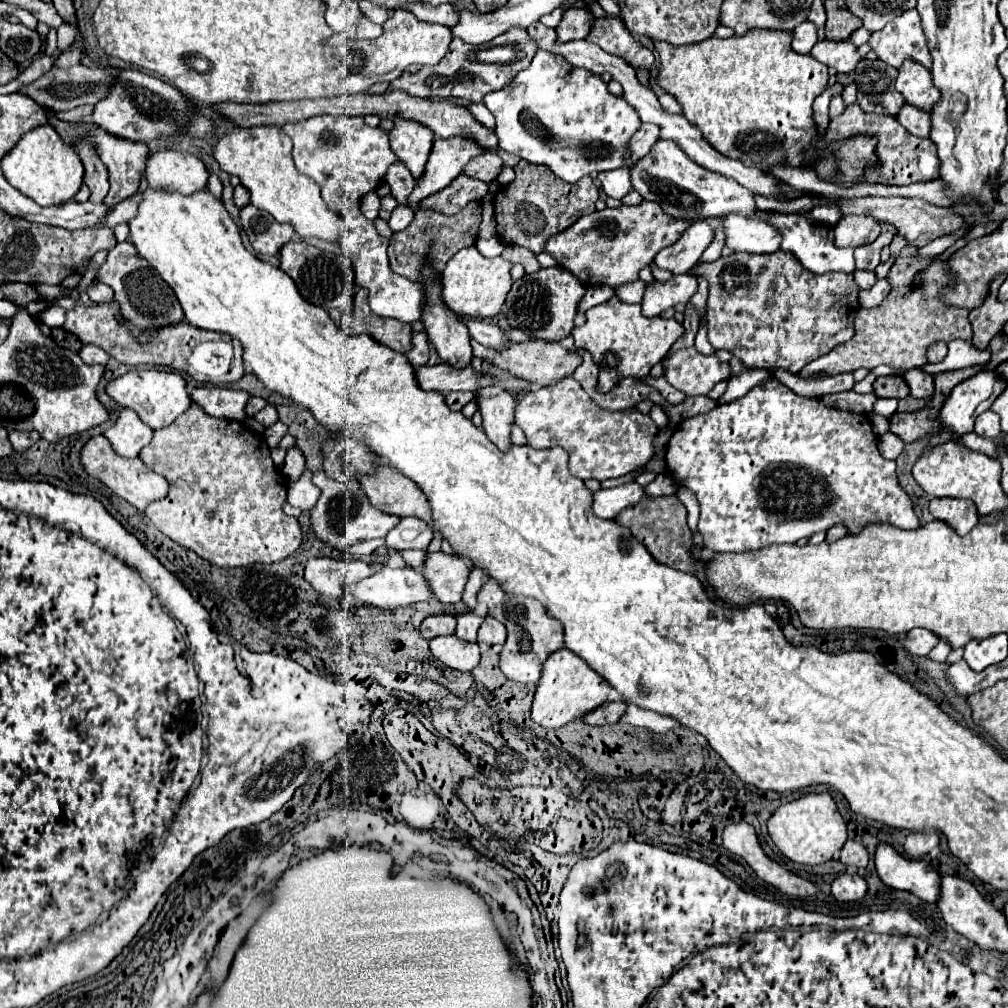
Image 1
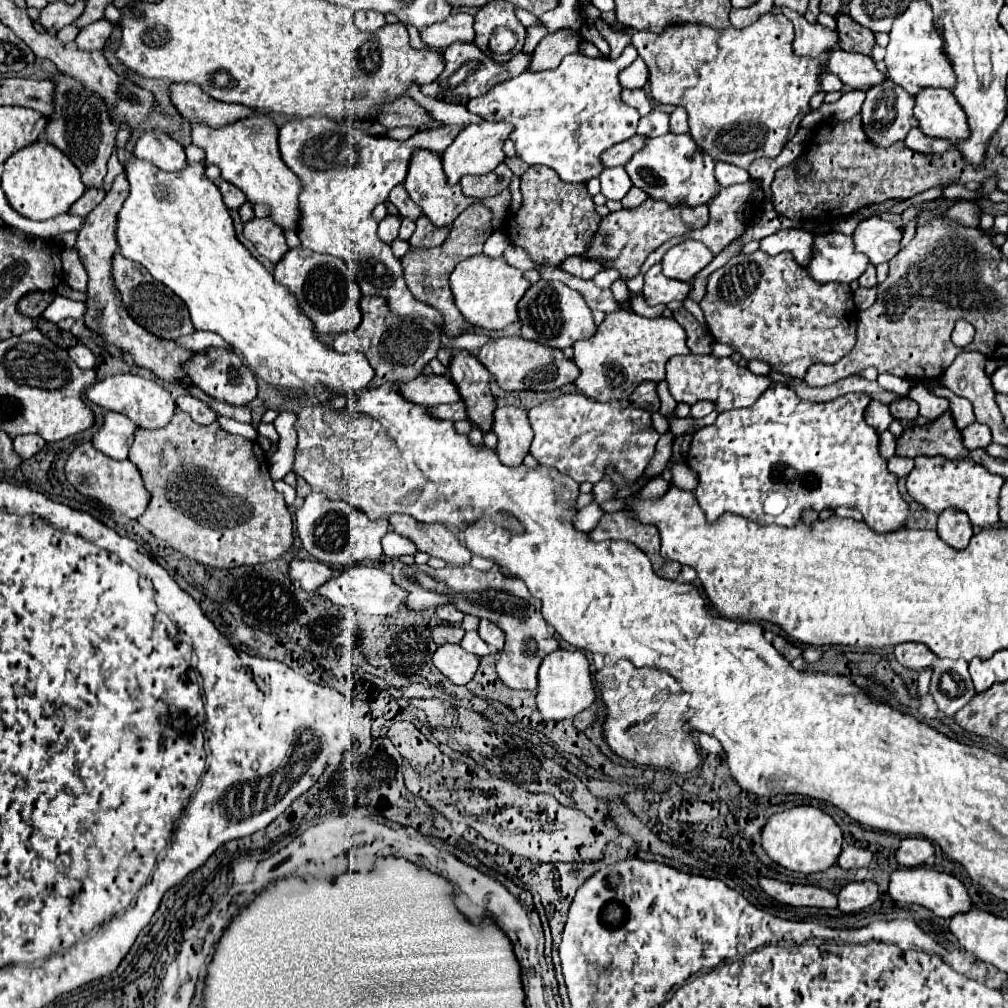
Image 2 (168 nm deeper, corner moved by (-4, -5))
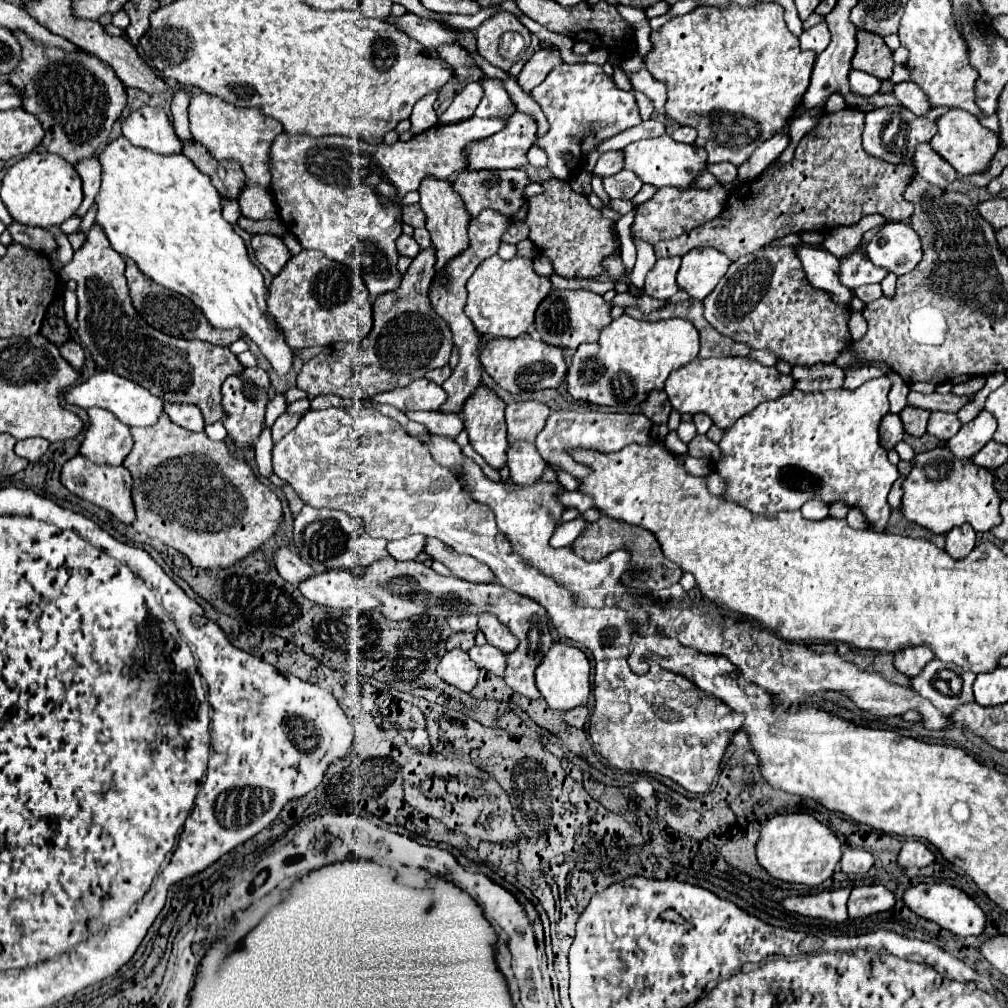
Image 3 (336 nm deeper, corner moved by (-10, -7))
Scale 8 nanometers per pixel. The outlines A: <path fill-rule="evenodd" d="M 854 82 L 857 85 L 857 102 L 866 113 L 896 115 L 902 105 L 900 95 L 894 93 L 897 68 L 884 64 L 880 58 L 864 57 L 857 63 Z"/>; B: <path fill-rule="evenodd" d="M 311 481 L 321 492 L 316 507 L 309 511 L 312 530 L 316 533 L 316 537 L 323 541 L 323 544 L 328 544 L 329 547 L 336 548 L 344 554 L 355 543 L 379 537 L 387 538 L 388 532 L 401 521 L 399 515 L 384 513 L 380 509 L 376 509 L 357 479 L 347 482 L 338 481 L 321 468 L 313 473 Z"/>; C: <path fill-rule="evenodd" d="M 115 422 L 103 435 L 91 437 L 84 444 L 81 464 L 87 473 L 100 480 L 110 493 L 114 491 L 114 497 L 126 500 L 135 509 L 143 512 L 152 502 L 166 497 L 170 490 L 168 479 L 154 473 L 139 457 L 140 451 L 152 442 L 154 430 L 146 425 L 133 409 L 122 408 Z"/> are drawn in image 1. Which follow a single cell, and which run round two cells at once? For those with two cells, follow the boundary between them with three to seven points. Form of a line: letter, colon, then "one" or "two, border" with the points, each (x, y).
A: one
B: one
C: two, border (102, 436), (107, 439), (111, 447), (118, 454), (129, 457), (138, 456)

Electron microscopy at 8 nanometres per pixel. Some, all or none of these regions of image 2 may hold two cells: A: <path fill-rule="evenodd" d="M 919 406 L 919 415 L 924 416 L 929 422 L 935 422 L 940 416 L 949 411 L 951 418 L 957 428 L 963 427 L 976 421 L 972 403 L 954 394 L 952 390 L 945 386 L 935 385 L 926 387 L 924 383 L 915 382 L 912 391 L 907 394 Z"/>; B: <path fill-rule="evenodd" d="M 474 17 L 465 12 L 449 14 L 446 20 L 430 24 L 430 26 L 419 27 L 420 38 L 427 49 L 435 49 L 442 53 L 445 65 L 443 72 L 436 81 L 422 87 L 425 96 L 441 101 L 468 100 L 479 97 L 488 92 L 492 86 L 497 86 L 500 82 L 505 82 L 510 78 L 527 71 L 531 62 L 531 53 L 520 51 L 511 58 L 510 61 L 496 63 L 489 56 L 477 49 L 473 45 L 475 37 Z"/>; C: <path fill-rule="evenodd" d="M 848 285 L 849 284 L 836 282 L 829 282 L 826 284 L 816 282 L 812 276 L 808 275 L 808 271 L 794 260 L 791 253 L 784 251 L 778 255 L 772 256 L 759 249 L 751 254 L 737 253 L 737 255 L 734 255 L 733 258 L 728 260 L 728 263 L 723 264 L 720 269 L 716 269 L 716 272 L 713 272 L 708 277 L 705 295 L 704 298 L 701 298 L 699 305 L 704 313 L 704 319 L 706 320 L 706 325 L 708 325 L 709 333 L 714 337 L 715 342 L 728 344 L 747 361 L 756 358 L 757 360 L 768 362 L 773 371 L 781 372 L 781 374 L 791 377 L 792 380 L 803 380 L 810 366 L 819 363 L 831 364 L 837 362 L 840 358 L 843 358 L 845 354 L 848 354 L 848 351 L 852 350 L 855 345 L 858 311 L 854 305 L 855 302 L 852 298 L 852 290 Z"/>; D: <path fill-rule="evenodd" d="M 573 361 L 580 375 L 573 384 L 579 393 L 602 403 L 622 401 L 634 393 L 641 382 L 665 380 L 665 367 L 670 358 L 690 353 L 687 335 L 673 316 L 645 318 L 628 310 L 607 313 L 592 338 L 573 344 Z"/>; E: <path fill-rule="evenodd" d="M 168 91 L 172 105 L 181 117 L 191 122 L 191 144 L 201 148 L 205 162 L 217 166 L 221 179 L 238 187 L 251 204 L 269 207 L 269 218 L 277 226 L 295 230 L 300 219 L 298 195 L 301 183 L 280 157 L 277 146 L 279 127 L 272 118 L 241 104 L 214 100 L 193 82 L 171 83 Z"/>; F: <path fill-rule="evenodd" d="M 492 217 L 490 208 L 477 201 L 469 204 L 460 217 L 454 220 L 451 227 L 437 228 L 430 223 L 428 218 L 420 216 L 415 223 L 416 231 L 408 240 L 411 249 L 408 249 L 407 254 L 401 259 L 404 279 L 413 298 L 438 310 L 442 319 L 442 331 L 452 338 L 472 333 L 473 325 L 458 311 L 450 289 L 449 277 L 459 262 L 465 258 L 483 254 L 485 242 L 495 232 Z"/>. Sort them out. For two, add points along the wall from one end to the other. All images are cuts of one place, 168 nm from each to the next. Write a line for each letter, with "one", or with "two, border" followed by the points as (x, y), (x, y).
A: two, border (929, 387), (930, 391), (947, 401), (949, 410)
B: two, border (472, 43), (456, 41), (441, 52)
C: one
D: one
E: two, border (256, 113), (240, 117), (217, 127), (211, 127), (202, 122), (191, 123)
F: two, border (450, 227), (446, 237), (439, 245), (431, 248), (411, 249)

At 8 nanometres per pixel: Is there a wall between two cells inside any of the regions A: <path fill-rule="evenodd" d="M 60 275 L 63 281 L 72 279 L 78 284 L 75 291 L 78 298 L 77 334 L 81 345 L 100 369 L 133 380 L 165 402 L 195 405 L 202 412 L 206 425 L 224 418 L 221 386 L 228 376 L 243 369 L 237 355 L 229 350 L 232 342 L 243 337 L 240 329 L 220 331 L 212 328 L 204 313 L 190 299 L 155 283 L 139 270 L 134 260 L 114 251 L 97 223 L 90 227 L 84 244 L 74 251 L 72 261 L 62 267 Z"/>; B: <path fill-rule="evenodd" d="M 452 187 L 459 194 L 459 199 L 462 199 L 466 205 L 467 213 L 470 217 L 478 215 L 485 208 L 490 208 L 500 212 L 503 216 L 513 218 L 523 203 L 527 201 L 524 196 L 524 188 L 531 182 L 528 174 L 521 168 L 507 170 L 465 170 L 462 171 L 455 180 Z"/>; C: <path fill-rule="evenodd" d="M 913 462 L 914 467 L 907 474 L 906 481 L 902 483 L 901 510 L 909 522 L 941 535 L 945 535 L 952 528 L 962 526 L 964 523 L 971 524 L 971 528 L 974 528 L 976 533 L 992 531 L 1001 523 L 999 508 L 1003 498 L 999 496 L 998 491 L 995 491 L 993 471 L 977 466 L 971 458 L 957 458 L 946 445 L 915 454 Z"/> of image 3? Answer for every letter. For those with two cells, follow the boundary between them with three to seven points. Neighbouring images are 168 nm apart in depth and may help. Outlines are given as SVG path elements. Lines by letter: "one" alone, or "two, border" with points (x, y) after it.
A: two, border (125, 258), (124, 277), (131, 304), (147, 323), (175, 337), (201, 339), (228, 347)
B: one
C: one

